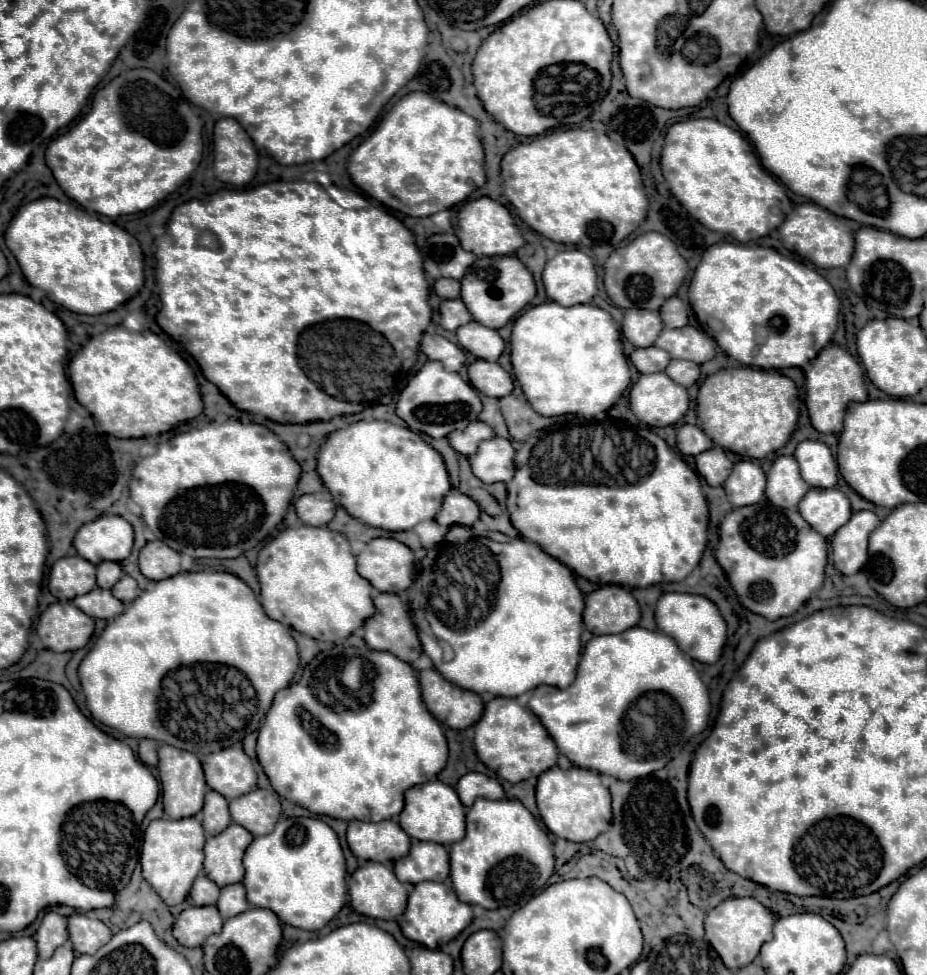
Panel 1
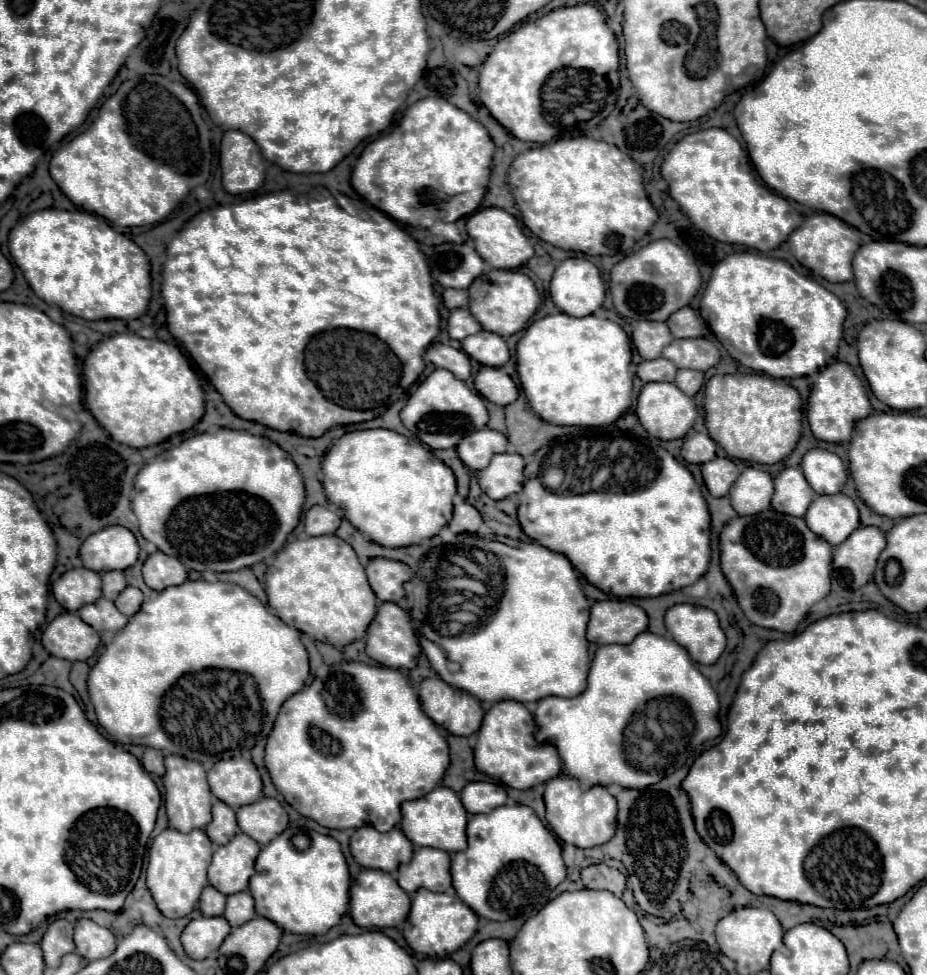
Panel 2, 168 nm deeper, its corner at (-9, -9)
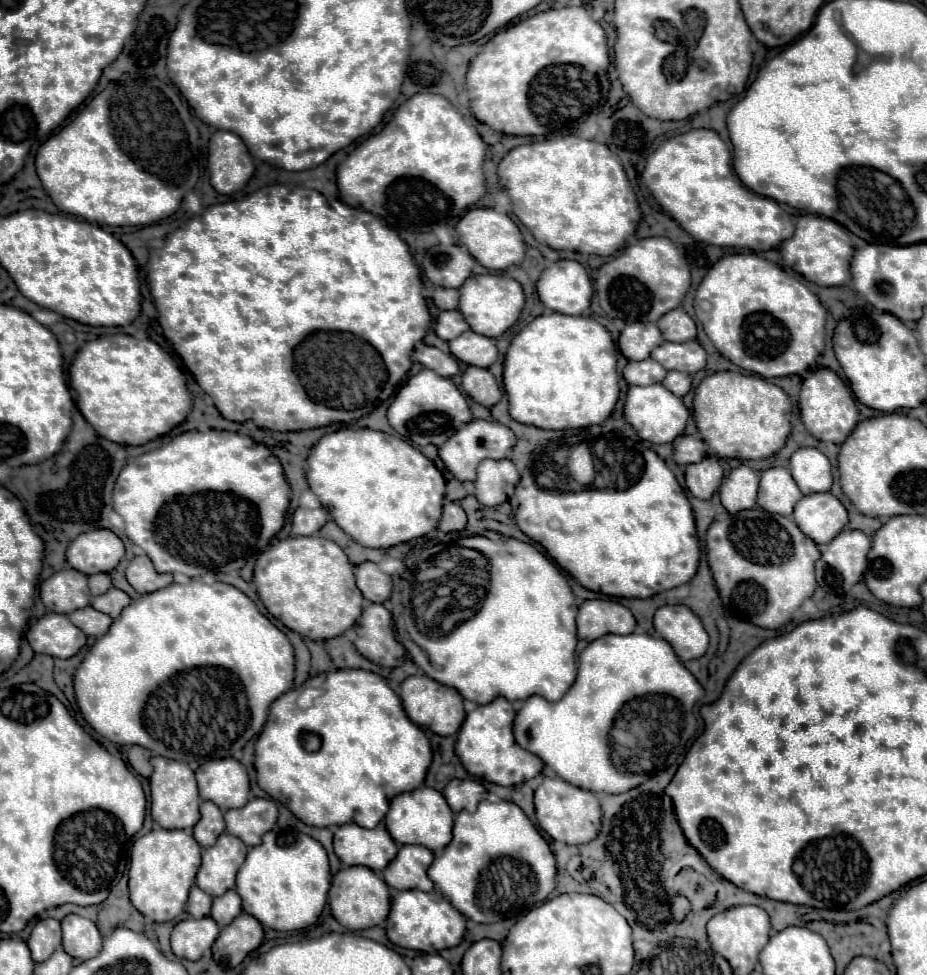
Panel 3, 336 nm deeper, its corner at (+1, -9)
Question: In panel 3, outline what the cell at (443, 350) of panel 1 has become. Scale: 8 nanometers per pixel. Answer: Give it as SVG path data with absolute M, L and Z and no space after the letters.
M417 344L415 352L413 352L413 360L421 362L425 368L437 372L439 376L451 378L459 372L459 364L457 358L453 354L445 354L435 346L427 346L427 344Z

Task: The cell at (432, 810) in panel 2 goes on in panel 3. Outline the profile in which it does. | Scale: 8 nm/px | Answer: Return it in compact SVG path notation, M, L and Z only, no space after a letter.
M421 786L391 800L391 810L385 816L385 826L397 844L421 844L429 850L441 850L453 838L453 812L449 804L445 804L445 796L439 790Z

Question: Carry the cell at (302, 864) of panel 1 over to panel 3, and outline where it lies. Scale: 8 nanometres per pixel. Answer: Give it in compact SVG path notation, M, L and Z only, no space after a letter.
M271 830L259 846L249 848L247 860L237 872L237 894L243 900L243 912L255 916L263 926L291 932L313 926L325 904L331 884L329 858L325 848L311 836L297 830Z

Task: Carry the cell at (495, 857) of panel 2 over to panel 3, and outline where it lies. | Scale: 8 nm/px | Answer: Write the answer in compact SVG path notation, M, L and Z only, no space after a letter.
M483 800L475 814L459 812L453 826L453 840L437 856L429 868L429 878L445 894L445 898L467 918L475 922L499 922L505 918L521 918L539 906L555 888L555 856L547 840L537 832L525 812L513 802L491 804Z

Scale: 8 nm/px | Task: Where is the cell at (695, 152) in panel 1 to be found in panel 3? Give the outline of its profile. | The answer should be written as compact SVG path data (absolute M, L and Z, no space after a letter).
M705 128L689 130L685 134L667 138L647 158L641 180L651 190L655 200L663 206L663 210L669 212L675 218L675 222L699 242L713 244L713 246L749 248L753 252L763 252L763 250L777 248L783 240L793 236L791 216L775 200L759 196L741 184L739 176L731 168L731 152L715 130L705 130Z

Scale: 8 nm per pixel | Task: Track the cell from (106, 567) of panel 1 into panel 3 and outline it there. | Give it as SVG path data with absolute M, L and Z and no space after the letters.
M93 574L93 576L89 576L89 590L91 590L93 596L105 594L111 586L113 586L113 584L111 584L109 574Z

